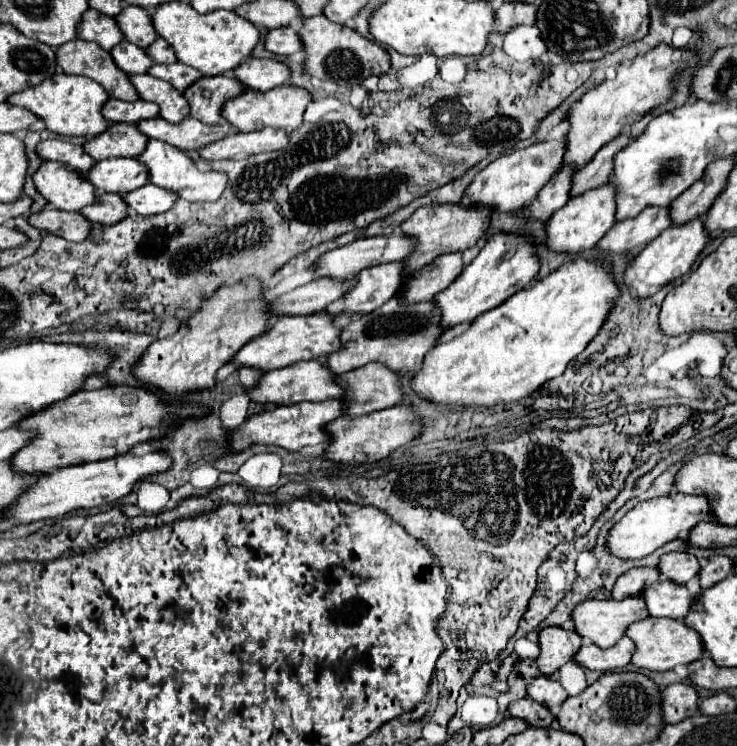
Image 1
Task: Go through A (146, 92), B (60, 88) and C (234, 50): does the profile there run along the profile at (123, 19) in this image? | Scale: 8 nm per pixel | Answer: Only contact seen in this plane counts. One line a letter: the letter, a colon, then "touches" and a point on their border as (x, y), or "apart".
A: apart
B: apart
C: touches (153, 24)

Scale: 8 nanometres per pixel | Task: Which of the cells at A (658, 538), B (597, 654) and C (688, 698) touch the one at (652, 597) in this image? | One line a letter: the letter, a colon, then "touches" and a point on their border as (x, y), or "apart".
A: apart
B: apart
C: apart

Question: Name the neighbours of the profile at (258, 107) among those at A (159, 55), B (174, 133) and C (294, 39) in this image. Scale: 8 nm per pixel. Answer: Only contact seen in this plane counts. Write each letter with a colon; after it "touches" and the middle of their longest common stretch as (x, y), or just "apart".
A: apart
B: touches (229, 124)
C: apart

